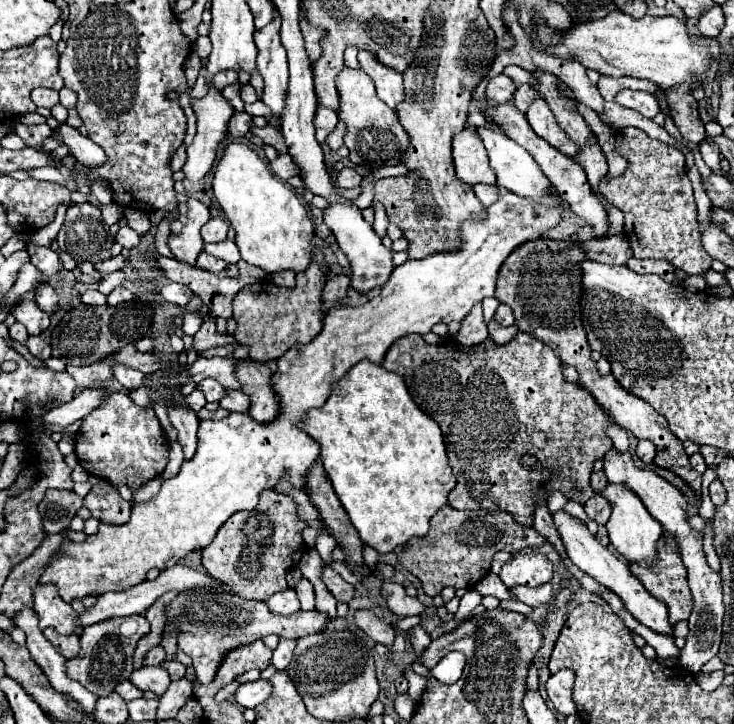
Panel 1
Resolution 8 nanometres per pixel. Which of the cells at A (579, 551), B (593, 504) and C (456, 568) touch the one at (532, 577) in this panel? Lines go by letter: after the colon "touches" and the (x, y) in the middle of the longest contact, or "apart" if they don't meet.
A: apart
B: apart
C: touches (523, 550)

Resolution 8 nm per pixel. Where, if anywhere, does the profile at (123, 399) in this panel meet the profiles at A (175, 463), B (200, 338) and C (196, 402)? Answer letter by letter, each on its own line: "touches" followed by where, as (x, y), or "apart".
A: touches (168, 455)
B: apart
C: apart

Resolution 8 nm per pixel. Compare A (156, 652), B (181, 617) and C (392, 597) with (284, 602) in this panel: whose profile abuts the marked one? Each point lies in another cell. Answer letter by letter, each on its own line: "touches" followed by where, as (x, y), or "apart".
A: apart
B: touches (277, 613)
C: apart

